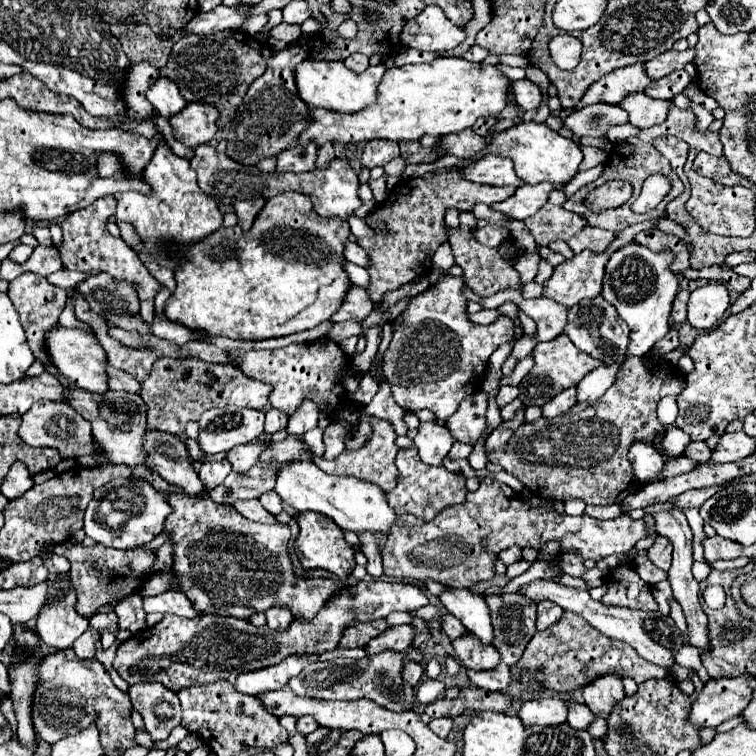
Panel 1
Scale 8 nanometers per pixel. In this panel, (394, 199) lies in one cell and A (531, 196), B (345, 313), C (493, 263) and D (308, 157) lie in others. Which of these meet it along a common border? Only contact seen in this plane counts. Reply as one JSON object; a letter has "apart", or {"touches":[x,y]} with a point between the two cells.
{"A":{"touches":[504,199]},"B":{"touches":[370,297]},"C":{"touches":[447,234]},"D":"apart"}

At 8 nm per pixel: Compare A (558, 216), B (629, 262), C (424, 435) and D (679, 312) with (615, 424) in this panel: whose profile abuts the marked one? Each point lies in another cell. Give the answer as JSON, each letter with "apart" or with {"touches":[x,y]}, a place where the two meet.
{"A":"apart","B":{"touches":[635,356]},"C":"apart","D":"apart"}

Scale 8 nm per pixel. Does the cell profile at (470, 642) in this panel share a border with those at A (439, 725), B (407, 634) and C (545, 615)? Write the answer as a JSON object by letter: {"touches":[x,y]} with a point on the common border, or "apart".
{"A":"apart","B":"apart","C":"apart"}

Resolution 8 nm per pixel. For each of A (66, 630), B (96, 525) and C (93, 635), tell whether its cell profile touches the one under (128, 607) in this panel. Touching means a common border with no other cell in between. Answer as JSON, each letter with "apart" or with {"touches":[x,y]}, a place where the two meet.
{"A":"apart","B":"apart","C":"apart"}

